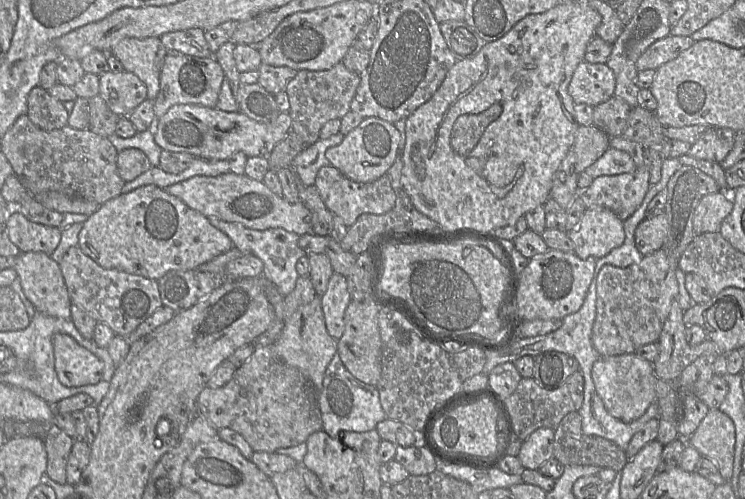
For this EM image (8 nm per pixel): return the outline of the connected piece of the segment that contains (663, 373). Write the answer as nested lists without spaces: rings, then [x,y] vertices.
[[[675,300],[657,341],[659,354],[653,366],[656,376],[664,381],[677,378],[687,366],[702,355],[719,355],[716,345],[708,338],[699,345],[692,346],[688,343],[683,313],[679,302]]]

